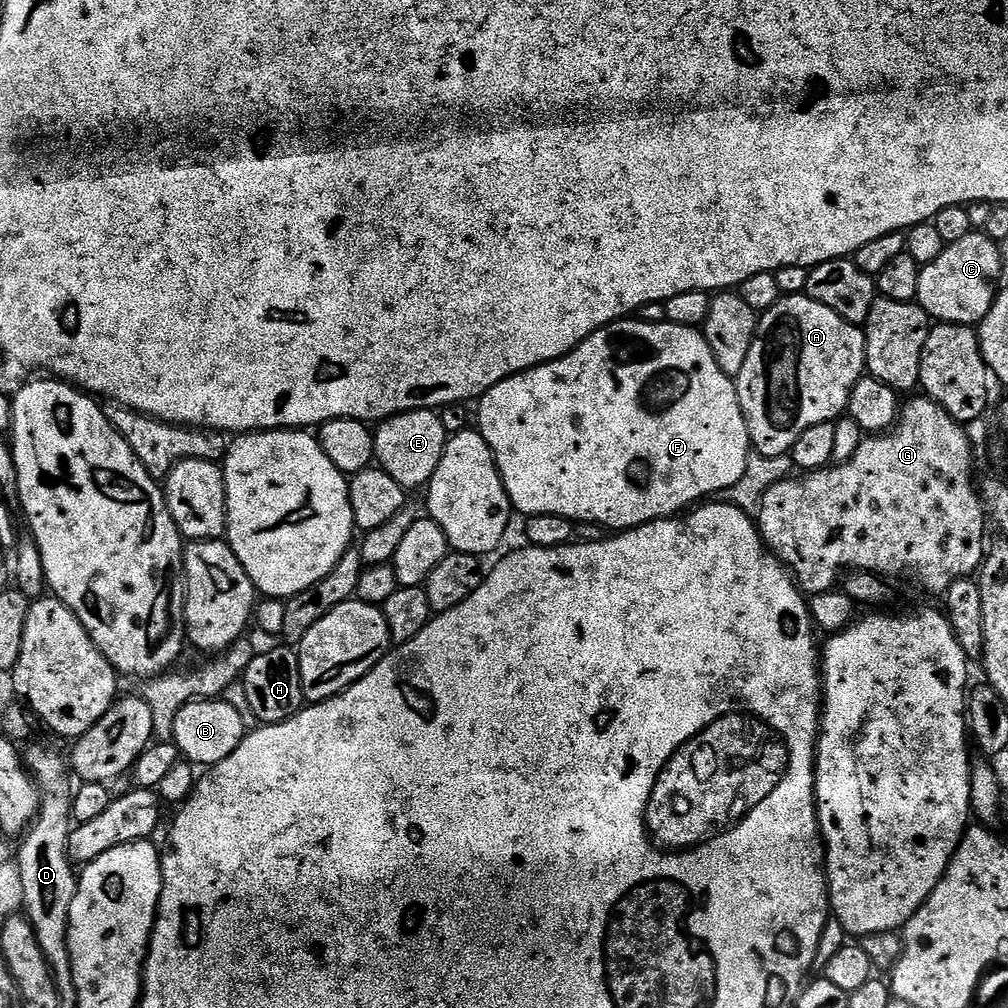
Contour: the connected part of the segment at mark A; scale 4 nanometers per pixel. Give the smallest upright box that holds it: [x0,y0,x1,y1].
[734,294,866,456]

